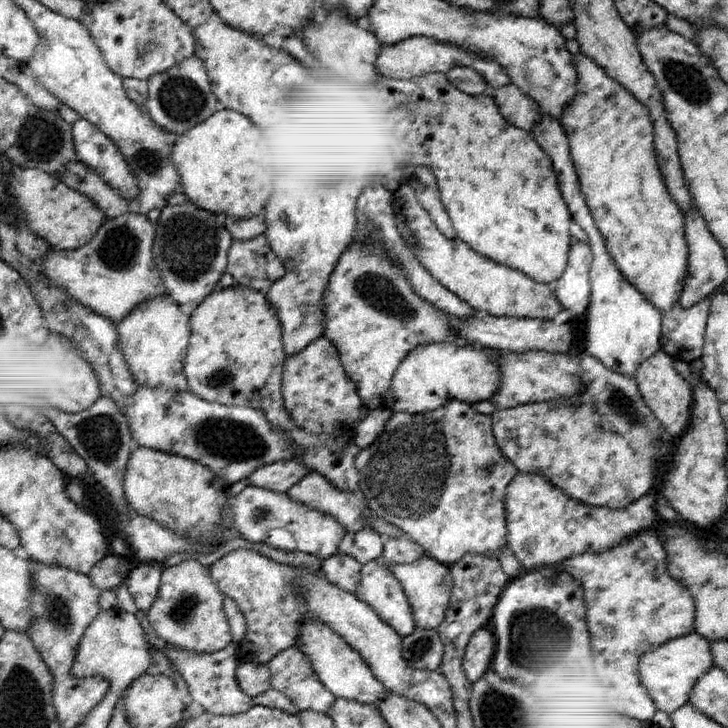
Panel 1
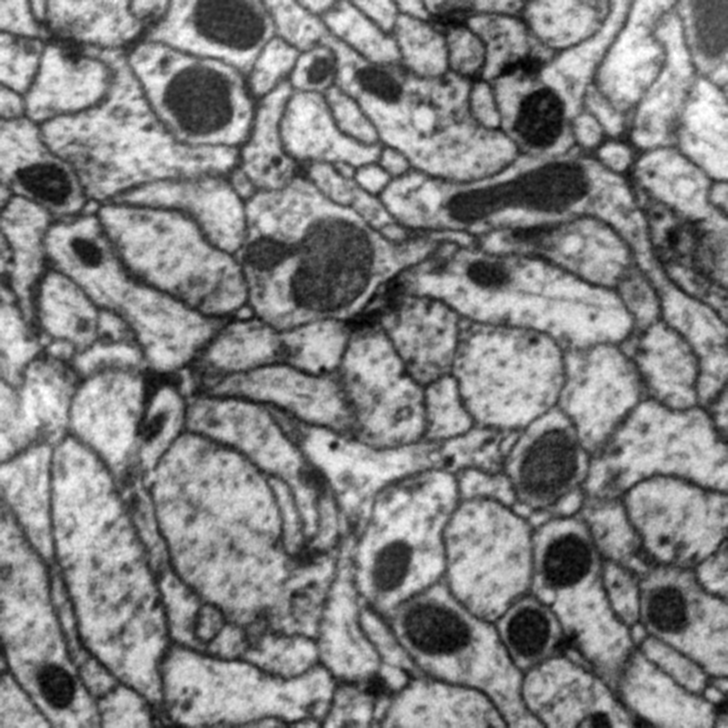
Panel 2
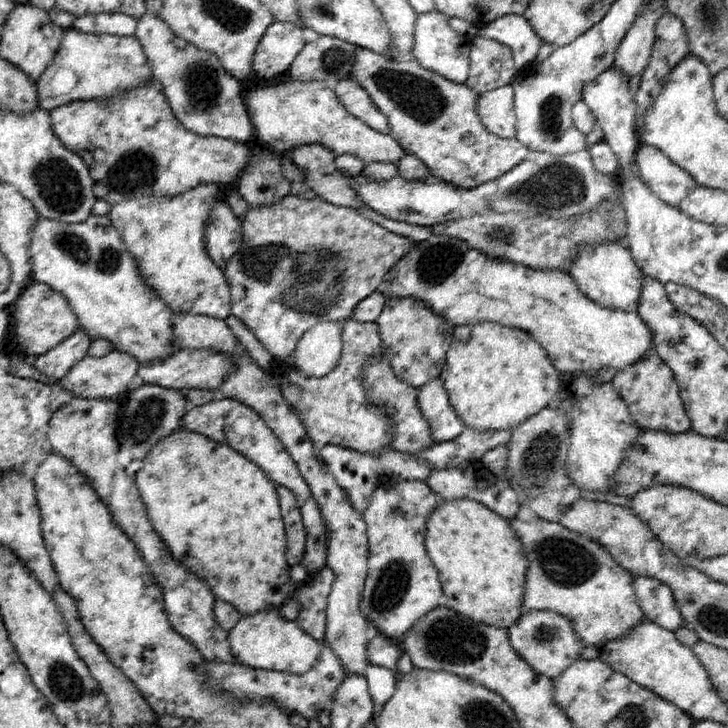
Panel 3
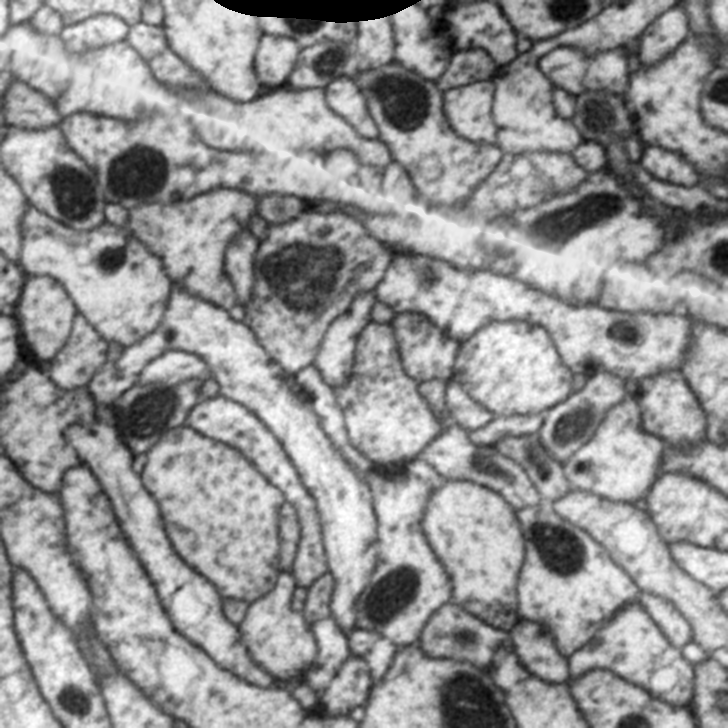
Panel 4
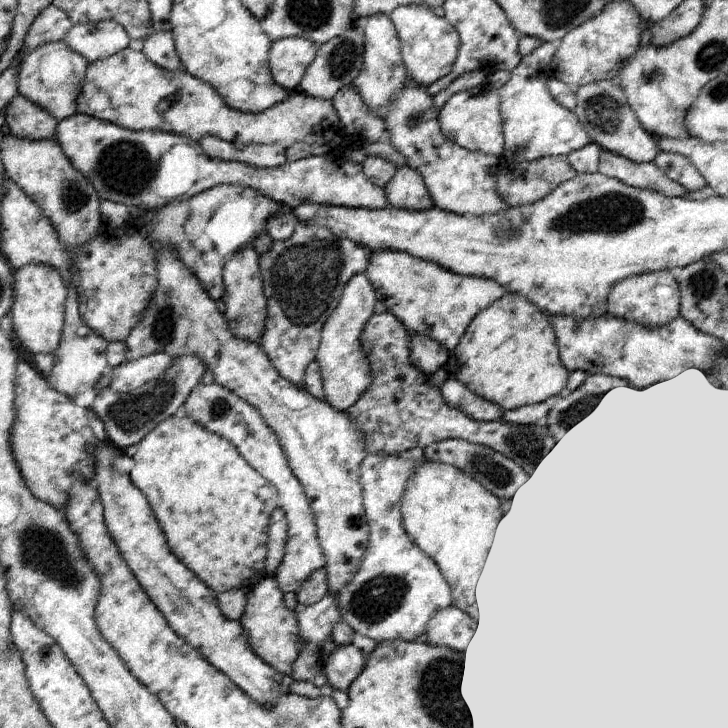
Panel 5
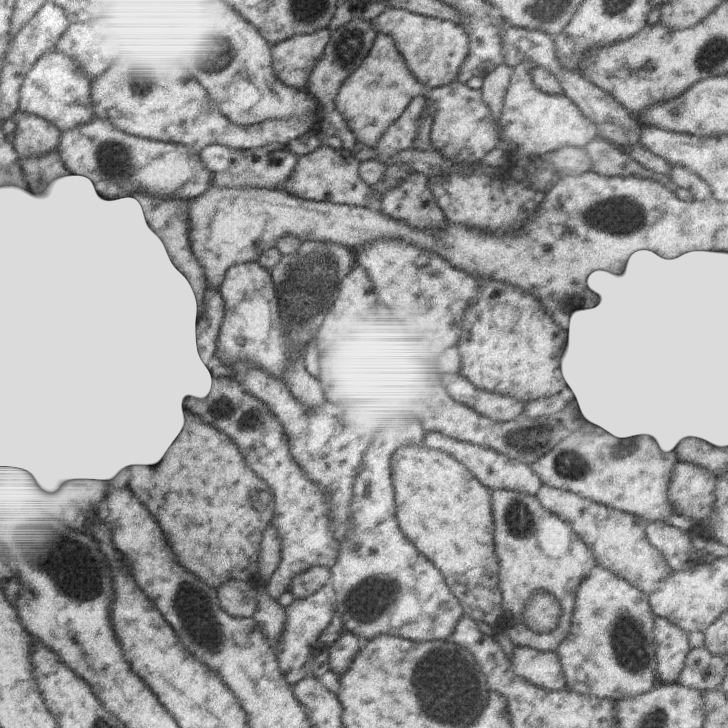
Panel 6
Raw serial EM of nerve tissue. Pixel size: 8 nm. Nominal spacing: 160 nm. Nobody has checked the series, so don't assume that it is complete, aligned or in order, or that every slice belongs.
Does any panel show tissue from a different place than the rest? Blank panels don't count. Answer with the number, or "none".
none

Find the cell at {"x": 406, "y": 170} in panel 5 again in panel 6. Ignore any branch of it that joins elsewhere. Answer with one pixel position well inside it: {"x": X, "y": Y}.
{"x": 409, "y": 201}

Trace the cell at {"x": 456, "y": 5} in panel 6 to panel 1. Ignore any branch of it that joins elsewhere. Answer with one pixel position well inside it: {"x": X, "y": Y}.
{"x": 211, "y": 678}

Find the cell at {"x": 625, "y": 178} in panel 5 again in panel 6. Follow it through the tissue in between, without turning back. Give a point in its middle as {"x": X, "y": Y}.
{"x": 605, "y": 159}

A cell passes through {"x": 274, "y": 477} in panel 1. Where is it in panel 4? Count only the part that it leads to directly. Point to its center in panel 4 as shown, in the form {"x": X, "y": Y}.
{"x": 306, "y": 273}

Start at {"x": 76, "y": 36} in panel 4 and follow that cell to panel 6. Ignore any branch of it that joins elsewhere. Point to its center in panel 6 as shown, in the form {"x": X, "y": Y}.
{"x": 93, "y": 45}

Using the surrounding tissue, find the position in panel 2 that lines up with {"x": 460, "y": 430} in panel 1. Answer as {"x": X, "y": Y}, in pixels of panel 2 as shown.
{"x": 283, "y": 291}

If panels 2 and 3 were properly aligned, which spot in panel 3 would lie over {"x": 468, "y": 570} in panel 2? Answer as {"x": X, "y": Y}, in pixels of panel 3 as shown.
{"x": 467, "y": 578}

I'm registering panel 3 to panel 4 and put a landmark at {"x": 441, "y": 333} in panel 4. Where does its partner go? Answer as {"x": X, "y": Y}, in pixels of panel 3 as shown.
{"x": 436, "y": 324}

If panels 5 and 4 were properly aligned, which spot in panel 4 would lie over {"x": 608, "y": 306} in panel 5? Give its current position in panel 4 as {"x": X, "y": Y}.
{"x": 615, "y": 307}

